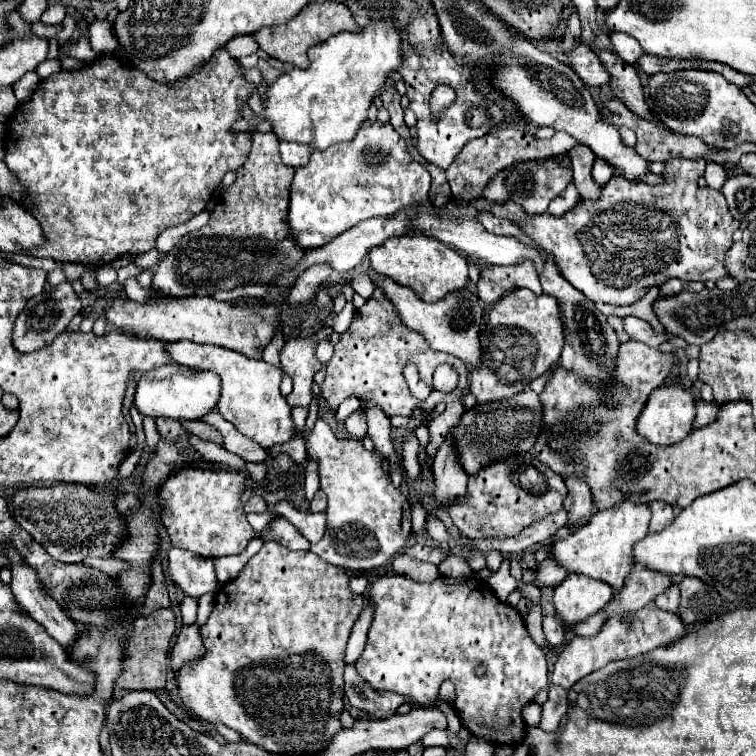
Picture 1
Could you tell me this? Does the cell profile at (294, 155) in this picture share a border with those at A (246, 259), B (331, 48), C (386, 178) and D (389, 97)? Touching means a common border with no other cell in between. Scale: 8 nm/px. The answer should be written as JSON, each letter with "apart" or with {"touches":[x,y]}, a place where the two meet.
{"A":{"touches":[281,159]},"B":{"touches":[297,142]},"C":{"touches":[308,161]},"D":"apart"}

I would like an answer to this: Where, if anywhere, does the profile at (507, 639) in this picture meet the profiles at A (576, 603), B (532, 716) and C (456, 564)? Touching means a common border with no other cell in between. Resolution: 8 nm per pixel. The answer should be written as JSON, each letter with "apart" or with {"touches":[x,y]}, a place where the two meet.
{"A":"apart","B":{"touches":[521,713]},"C":{"touches":[455,577]}}

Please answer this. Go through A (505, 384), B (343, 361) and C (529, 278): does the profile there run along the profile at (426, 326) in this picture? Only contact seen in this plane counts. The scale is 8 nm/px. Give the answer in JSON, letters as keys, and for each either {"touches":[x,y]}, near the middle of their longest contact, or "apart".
{"A":{"touches":[480,343]},"B":{"touches":[419,331]},"C":{"touches":[479,299]}}

